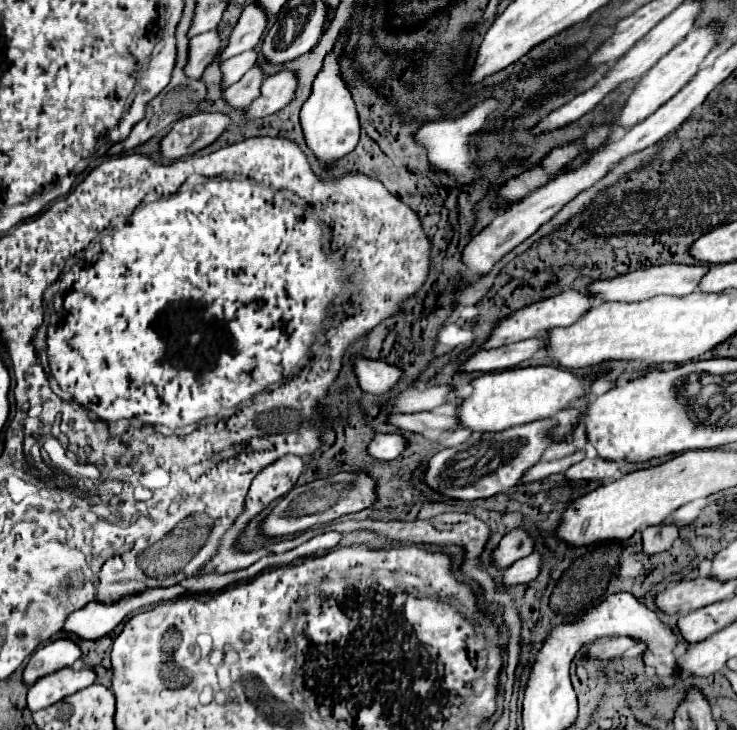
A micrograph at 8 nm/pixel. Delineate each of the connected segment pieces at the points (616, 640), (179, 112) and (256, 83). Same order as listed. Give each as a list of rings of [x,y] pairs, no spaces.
[[[612,636],[612,638],[604,638],[604,640],[598,640],[596,644],[588,646],[588,656],[606,660],[612,668],[612,660],[626,654],[632,646],[640,646],[640,642],[632,640],[628,636]]]
[[[188,48],[178,56],[178,62],[176,62],[176,68],[174,68],[172,82],[166,86],[166,90],[162,90],[162,92],[152,100],[152,104],[150,104],[148,110],[146,110],[144,120],[140,120],[140,122],[132,128],[130,136],[128,136],[124,142],[118,142],[118,144],[114,144],[114,146],[110,148],[110,152],[108,152],[110,156],[120,156],[122,152],[134,150],[136,146],[140,146],[140,144],[148,142],[150,138],[162,134],[162,132],[164,132],[166,128],[170,128],[170,124],[174,124],[178,118],[184,118],[184,116],[192,114],[192,112],[196,110],[196,106],[206,98],[208,90],[206,90],[204,80],[192,80],[192,78],[188,78],[188,76],[184,74],[184,68],[186,68],[186,58],[184,58],[184,56],[188,56],[186,52],[188,52]]]
[[[252,66],[236,84],[232,84],[230,88],[226,88],[224,92],[224,100],[232,106],[232,108],[246,108],[248,104],[252,104],[254,96],[260,94],[260,86],[264,82],[264,72],[260,66]]]

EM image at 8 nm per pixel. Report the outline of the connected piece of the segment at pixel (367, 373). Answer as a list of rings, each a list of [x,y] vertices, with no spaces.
[[[354,358],[354,372],[358,376],[360,388],[374,396],[388,394],[400,380],[402,370],[382,360],[368,360],[368,358]]]

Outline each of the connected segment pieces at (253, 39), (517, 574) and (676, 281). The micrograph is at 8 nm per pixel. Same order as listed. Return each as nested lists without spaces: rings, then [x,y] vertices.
[[[256,2],[248,4],[244,8],[236,28],[232,30],[228,46],[220,52],[220,58],[228,60],[230,56],[236,56],[236,54],[240,54],[244,50],[254,48],[260,42],[266,24],[268,24],[268,14],[264,14],[264,10],[258,8]]]
[[[532,552],[530,556],[520,558],[518,562],[514,562],[514,564],[504,572],[502,584],[504,584],[504,586],[516,586],[516,584],[524,584],[524,582],[534,580],[534,578],[540,574],[542,560],[544,560],[544,556],[542,556],[540,552]]]
[[[662,264],[652,268],[642,268],[624,276],[616,276],[612,280],[598,280],[586,292],[592,292],[600,300],[620,300],[620,302],[640,302],[648,300],[660,294],[672,294],[672,296],[688,296],[698,288],[698,282],[704,278],[704,272],[708,272],[708,266],[688,266],[688,264]]]

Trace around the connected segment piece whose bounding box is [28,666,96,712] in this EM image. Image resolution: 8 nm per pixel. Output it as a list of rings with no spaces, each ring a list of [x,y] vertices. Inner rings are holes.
[[[64,668],[64,670],[56,670],[44,678],[40,678],[36,684],[32,684],[28,688],[28,708],[32,712],[42,710],[58,700],[62,700],[64,696],[70,696],[82,688],[88,688],[90,684],[94,684],[96,680],[96,672],[92,668]]]

